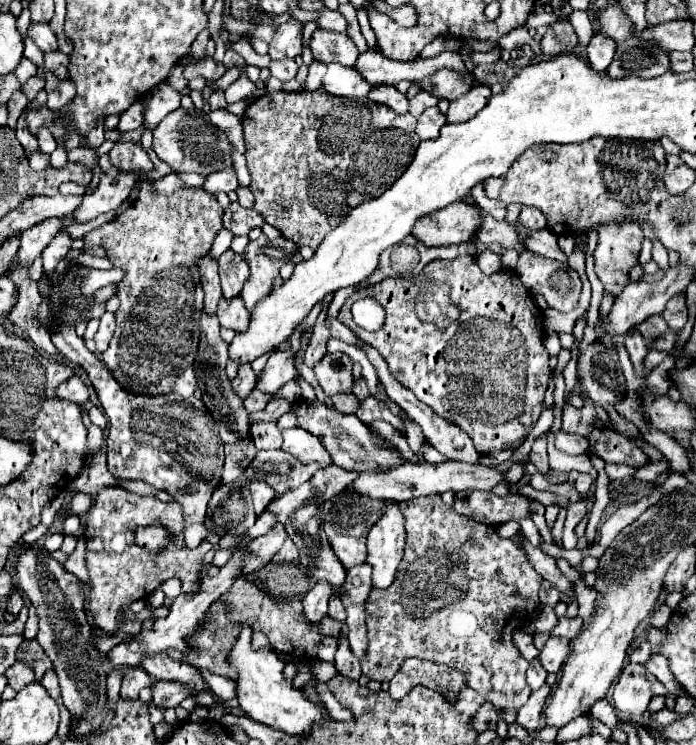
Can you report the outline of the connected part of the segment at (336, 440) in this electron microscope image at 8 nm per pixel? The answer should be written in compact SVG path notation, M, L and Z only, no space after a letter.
M317 399L311 401L311 419L307 417L307 401L299 401L295 405L295 415L297 415L297 427L319 437L337 467L343 467L349 471L377 471L379 467L385 467L385 465L399 467L405 463L399 451L391 447L379 433L363 425L355 415L343 415L323 401L317 401Z

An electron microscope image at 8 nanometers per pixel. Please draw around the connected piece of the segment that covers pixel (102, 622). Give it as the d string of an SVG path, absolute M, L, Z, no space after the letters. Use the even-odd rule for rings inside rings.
M105 487L85 515L85 532L87 540L87 571L89 571L89 611L93 615L93 621L99 629L105 633L133 633L137 635L141 631L141 622L137 615L129 612L129 605L137 599L147 599L163 581L177 577L183 583L183 593L197 591L199 583L199 571L203 569L203 557L212 545L203 541L195 551L181 549L173 541L169 541L163 551L151 553L135 543L135 529L147 527L147 525L161 525L169 531L169 537L173 539L185 529L183 513L177 503L163 503L157 497L141 497L137 493L129 493L121 487ZM118 611L125 612L124 618L118 618ZM130 623L131 625L127 625Z

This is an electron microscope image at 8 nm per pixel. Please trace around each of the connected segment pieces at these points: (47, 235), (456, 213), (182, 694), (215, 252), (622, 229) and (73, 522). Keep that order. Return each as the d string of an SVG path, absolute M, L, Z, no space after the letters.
M45 219L45 223L37 223L37 227L31 227L29 231L21 233L21 247L15 253L13 261L7 265L5 275L9 277L13 267L21 267L21 269L29 269L33 259L37 255L41 255L41 251L49 245L49 241L53 239L53 235L57 235L59 227L61 227L61 219Z
M453 203L441 211L421 217L411 235L425 247L457 245L473 237L477 223L481 223L481 219L477 219L475 207L469 207L467 203Z
M157 681L151 691L153 691L153 705L157 705L159 709L177 707L183 699L191 697L191 691L179 681Z
M222 227L215 237L215 243L211 247L211 255L217 259L221 255L221 251L225 253L230 248L234 235L231 231Z
M611 223L597 229L599 243L595 249L595 271L603 287L615 295L629 283L629 269L637 265L643 245L639 223Z
M67 514L63 520L63 534L71 535L76 533L76 531L80 528L81 522L77 515Z

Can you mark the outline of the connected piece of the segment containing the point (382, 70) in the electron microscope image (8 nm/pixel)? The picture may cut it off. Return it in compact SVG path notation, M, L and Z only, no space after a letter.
M365 51L357 57L355 69L371 85L397 85L399 81L417 81L439 69L457 69L465 67L459 53L441 53L431 59L413 59L415 63L403 63L383 57L377 51Z

